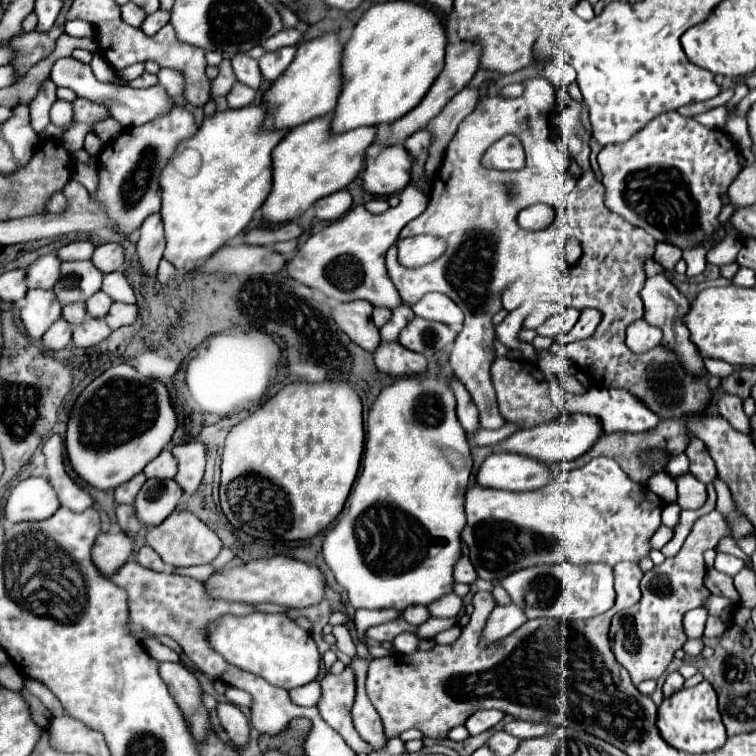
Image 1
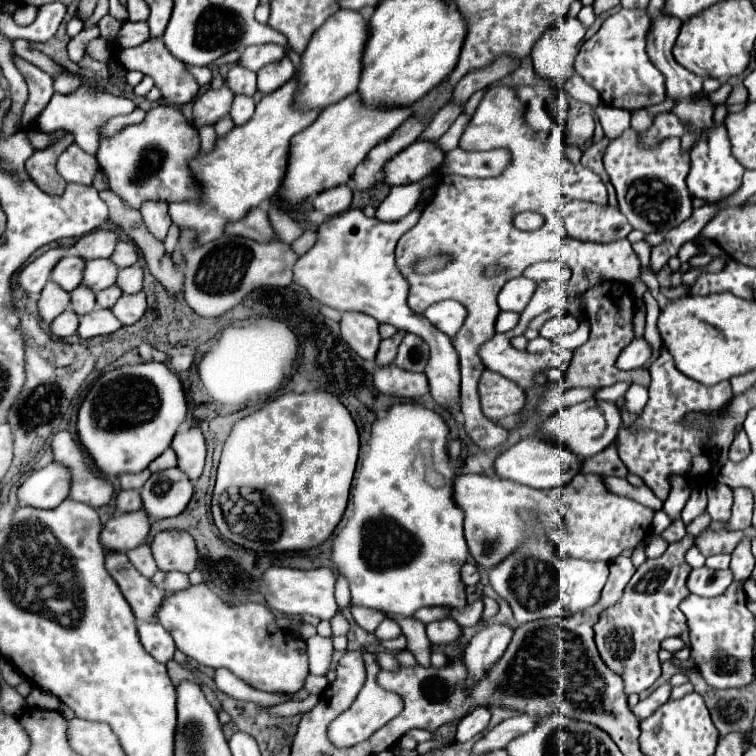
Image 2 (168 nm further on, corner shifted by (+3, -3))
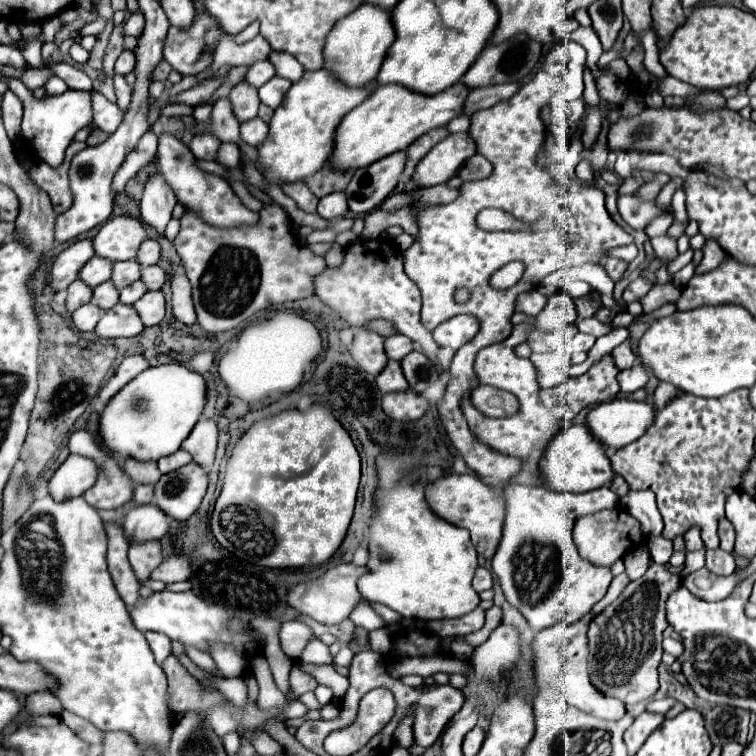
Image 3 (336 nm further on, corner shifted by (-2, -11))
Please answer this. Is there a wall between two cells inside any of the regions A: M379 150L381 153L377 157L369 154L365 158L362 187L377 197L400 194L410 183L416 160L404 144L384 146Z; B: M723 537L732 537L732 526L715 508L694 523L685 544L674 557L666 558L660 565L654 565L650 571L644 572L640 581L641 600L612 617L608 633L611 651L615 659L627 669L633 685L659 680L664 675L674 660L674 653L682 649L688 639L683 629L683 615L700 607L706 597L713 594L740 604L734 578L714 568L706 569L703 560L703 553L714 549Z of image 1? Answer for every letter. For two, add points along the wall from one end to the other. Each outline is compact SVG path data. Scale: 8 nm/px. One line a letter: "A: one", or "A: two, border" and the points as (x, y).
A: one
B: two, border (708, 569), (704, 575), (703, 583), (711, 594)

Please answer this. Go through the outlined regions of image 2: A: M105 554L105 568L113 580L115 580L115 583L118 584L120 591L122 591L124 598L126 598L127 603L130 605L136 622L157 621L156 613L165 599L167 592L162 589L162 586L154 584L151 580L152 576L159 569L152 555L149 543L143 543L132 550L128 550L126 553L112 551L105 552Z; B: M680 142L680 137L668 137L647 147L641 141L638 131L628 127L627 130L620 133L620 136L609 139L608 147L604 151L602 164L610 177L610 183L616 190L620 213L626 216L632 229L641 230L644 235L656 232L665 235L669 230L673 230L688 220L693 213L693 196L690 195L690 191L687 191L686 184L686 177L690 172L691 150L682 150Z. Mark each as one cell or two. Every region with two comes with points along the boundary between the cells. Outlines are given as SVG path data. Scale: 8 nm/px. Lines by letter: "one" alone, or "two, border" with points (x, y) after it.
A: two, border (126, 553), (125, 555), (129, 561), (145, 577), (150, 579)
B: one

